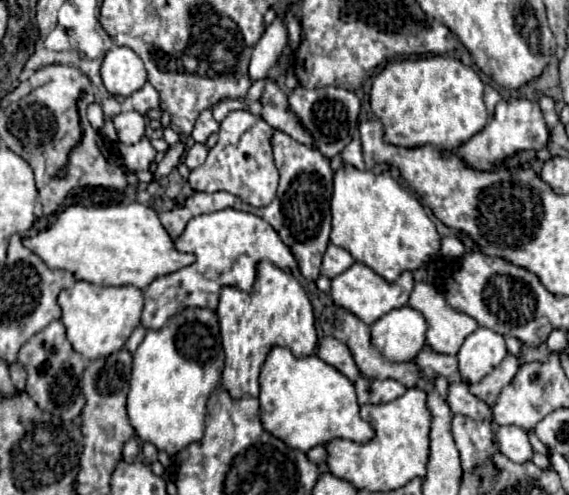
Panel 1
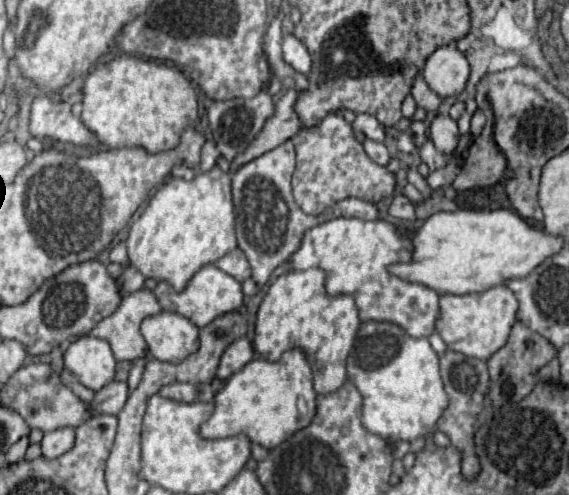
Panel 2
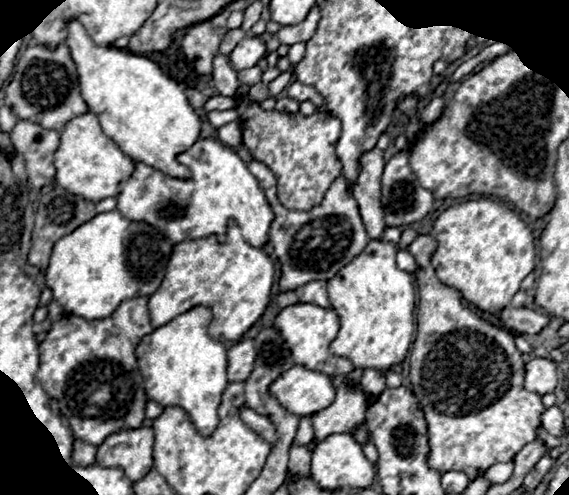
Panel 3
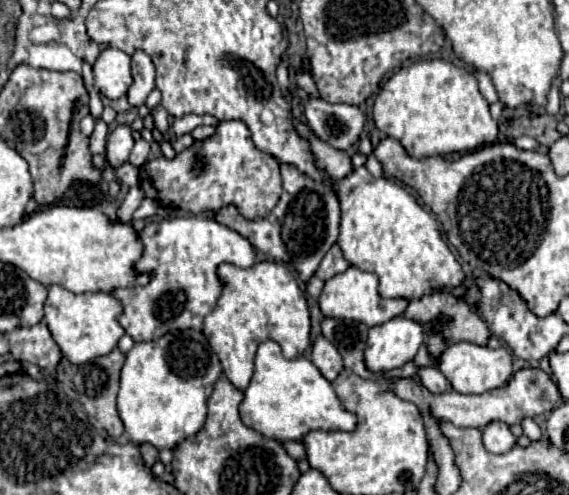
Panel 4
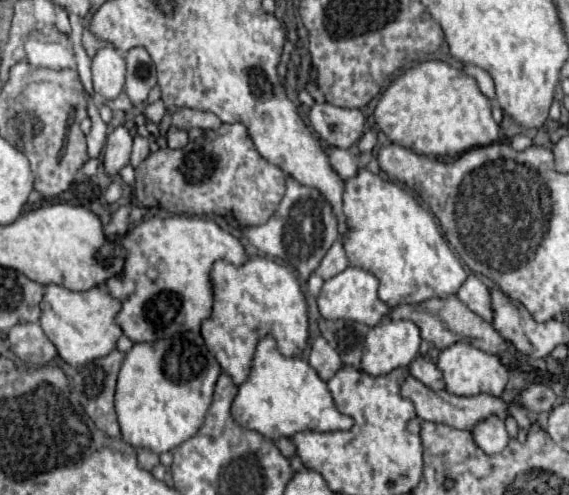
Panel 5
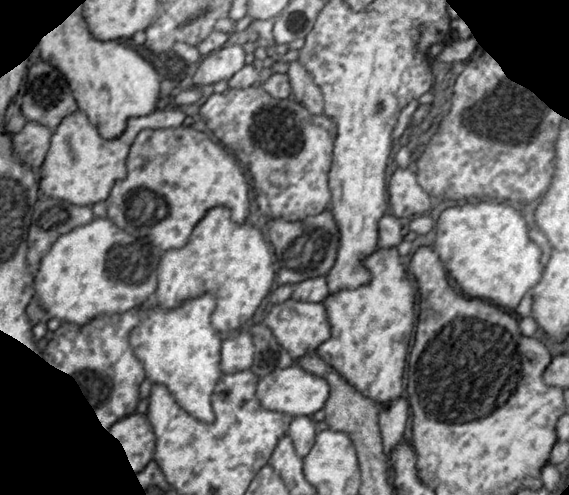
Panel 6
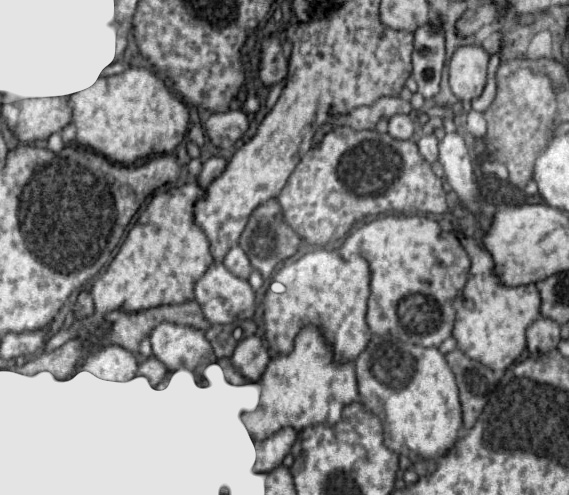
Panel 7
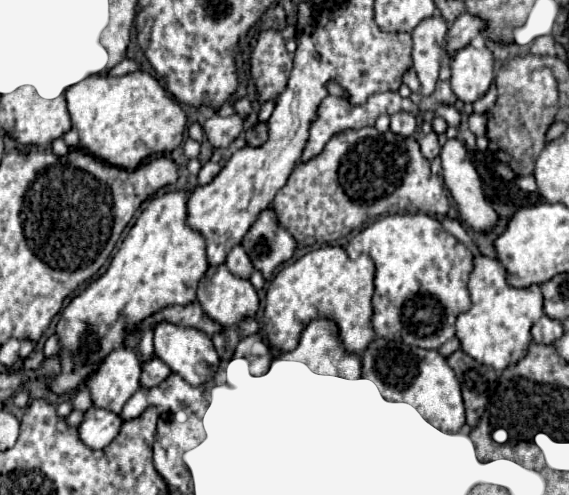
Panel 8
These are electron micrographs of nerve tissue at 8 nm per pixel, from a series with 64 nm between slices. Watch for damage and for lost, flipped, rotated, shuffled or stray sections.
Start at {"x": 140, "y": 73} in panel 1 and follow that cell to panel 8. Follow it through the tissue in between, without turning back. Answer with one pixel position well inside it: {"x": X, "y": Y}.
{"x": 470, "y": 70}

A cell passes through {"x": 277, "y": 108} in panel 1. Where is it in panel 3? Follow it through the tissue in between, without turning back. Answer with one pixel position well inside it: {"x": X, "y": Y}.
{"x": 365, "y": 192}

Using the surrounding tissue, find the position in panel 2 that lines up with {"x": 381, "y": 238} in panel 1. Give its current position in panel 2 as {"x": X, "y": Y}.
{"x": 185, "y": 239}

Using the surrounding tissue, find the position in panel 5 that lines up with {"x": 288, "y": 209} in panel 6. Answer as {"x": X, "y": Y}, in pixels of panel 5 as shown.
{"x": 261, "y": 217}

